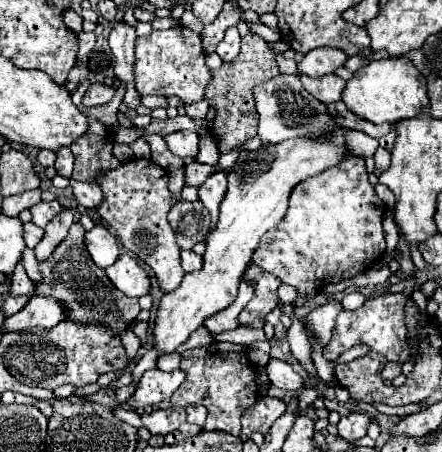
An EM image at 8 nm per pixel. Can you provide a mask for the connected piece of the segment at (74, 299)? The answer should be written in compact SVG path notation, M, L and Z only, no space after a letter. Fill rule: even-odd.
M79 221L73 223L67 237L55 247L53 255L49 255L45 263L39 263L39 273L43 281L35 283L35 293L61 299L61 303L65 303L65 311L69 311L69 319L75 319L75 323L79 321L81 323L103 323L115 335L119 335L123 329L127 329L137 319L141 307L135 297L121 295L121 291L113 287L105 271L93 263L91 255L85 249L83 235L85 235L83 225Z

